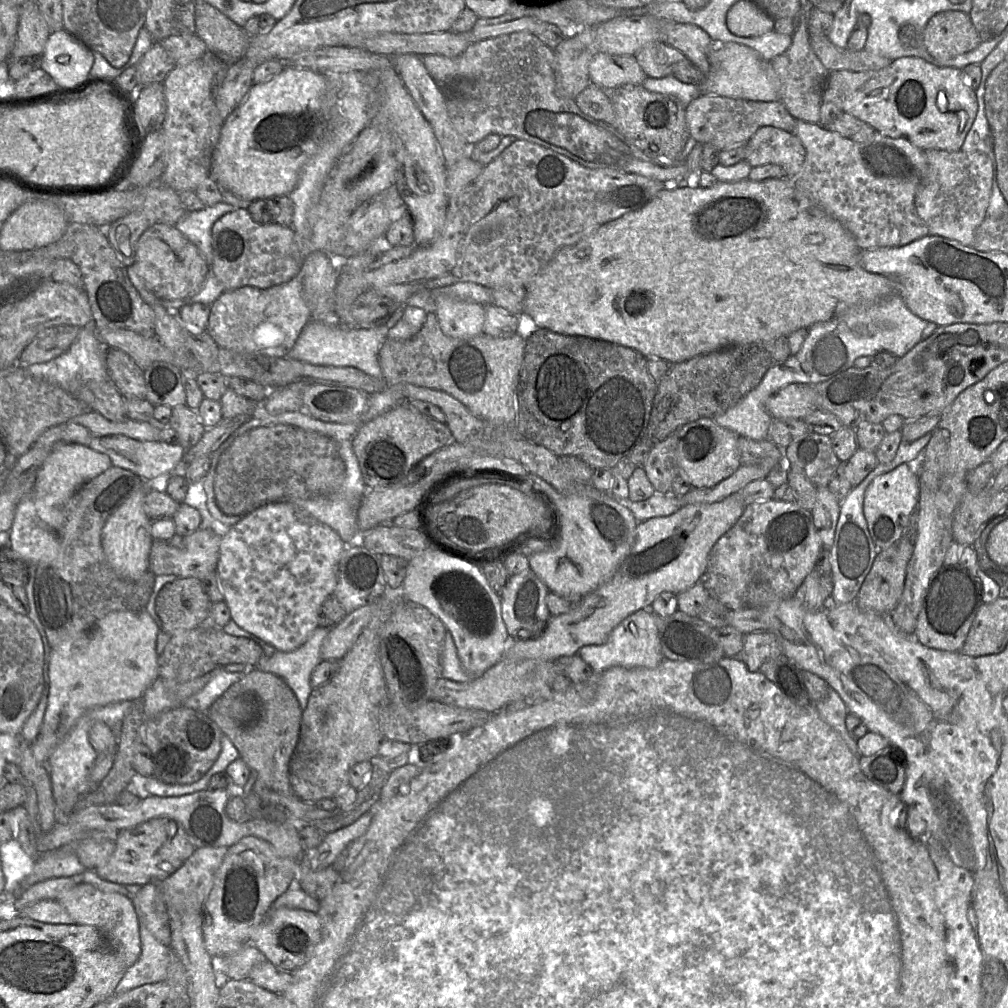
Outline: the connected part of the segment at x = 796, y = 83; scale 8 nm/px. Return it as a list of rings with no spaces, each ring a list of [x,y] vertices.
[[[810,2],[808,7],[801,4],[795,19],[780,18],[775,21],[774,31],[792,35],[792,44],[785,53],[771,60],[771,65],[780,80],[780,101],[788,112],[795,119],[819,124],[823,86],[830,71],[819,61],[810,44],[808,20],[811,7]]]

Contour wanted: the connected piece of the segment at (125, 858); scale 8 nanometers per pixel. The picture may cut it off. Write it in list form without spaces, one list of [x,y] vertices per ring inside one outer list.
[[[153,818],[140,824],[134,828],[124,830],[118,833],[115,840],[115,849],[113,854],[109,857],[107,862],[99,866],[94,871],[103,880],[126,885],[140,885],[150,883],[158,883],[173,874],[196,850],[191,843],[184,828],[170,818]]]

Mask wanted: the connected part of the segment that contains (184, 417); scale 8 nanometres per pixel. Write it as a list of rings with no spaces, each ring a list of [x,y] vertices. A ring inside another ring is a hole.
[[[186,404],[173,408],[170,426],[177,432],[180,445],[185,450],[194,446],[206,431],[198,417],[197,410],[192,410]]]

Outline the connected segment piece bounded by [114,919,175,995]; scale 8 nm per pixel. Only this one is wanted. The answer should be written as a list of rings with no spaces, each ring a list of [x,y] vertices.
[[[141,919],[139,927],[141,954],[136,963],[127,968],[114,991],[115,995],[145,984],[167,980],[168,968],[175,956],[174,951],[170,946],[163,945],[156,939],[143,919]]]

